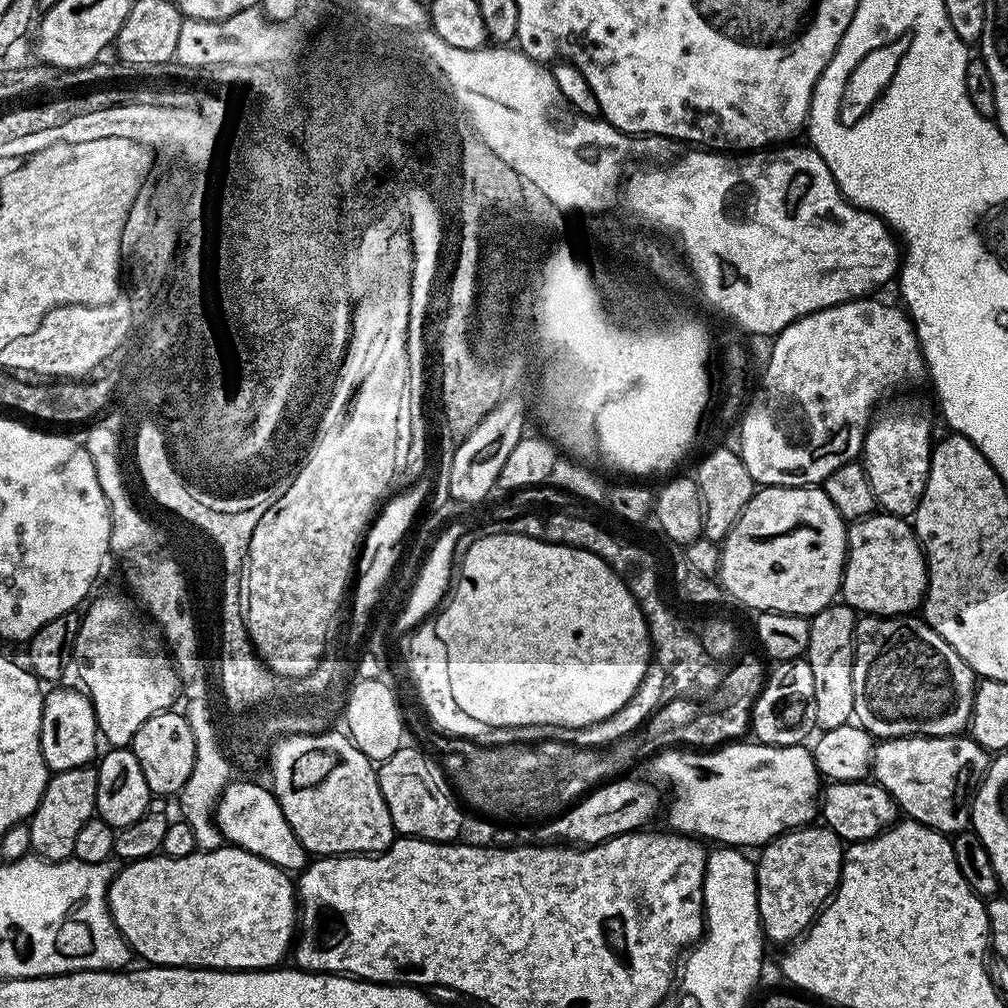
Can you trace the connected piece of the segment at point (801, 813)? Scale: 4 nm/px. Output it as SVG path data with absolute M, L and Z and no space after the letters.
M729 742L715 750L680 750L684 752L664 752L660 757L657 755L651 761L652 772L656 776L661 776L668 783L668 788L672 791L672 801L667 801L666 812L668 808L667 827L677 834L687 834L693 838L699 838L701 841L721 840L719 843L724 846L744 846L740 844L757 844L763 846L770 840L776 839L793 828L803 828L813 823L812 819L817 819L820 806L820 797L822 795L822 777L816 768L816 760L812 757L811 751L804 744L791 744L790 746L774 746L773 744L762 744L751 742Z

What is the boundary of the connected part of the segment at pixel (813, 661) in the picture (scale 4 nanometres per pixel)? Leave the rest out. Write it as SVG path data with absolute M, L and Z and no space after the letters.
M833 602L811 617L808 625L810 642L806 659L814 674L814 714L820 732L834 730L853 719L857 619L855 608L843 602Z

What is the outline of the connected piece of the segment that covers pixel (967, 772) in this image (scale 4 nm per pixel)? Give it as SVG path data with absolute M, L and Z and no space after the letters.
M961 734L959 736L894 736L881 739L879 743L875 745L872 754L871 775L874 777L875 783L881 784L883 788L896 799L897 809L899 809L907 819L916 820L920 824L926 825L927 828L934 829L935 832L955 834L957 832L963 832L969 827L972 818L972 797L974 795L974 789L979 785L980 781L983 780L985 772L988 771L989 763L990 753L968 734Z

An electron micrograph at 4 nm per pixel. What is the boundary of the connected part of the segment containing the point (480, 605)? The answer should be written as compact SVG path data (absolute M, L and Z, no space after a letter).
M503 532L502 534L494 534L493 536L475 537L476 541L469 546L464 552L464 561L459 561L458 572L460 574L455 577L455 581L460 585L459 590L454 590L454 598L452 598L452 609L449 612L442 613L444 628L442 635L446 642L450 642L447 652L450 654L450 663L452 663L452 688L456 690L457 699L460 700L460 706L468 708L473 715L480 716L481 720L488 720L488 724L550 724L550 726L558 726L559 728L581 728L582 726L590 726L594 722L602 722L606 718L610 718L610 714L614 714L618 710L622 710L622 706L626 706L626 702L630 702L634 698L634 694L645 683L644 675L648 672L648 660L653 659L652 640L648 637L648 623L644 620L644 612L638 606L638 602L630 594L628 587L617 578L615 572L612 571L602 558L598 558L594 554L590 554L586 550L578 550L577 548L567 548L566 546L558 546L557 544L547 544L541 540L535 540L529 536L522 534L514 534L513 532Z

